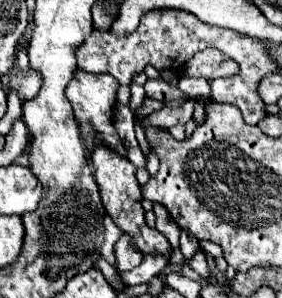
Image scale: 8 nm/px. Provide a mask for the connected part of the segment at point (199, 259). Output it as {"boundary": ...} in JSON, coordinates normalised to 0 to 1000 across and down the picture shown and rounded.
{"boundary":[[[702,836],[702,842],[688,849],[688,862],[667,876],[667,889],[674,889],[674,903],[688,903],[688,909],[709,916],[709,923],[745,916],[745,909],[738,909],[738,876],[730,876],[730,856],[723,856],[716,836]]]}

